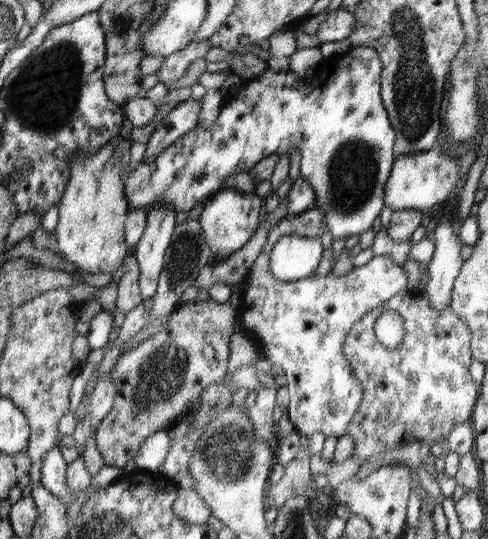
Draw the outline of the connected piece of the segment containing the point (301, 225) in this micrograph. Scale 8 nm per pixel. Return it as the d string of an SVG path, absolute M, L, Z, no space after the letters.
M312 207L299 214L286 215L271 229L260 255L250 266L247 274L248 287L244 289L244 295L236 308L236 313L240 318L243 335L248 335L256 341L259 358L276 364L286 375L286 387L289 389L290 397L286 413L290 422L294 424L295 430L307 437L322 433L325 436L340 438L346 434L348 425L358 413L362 397L362 386L342 354L343 343L354 323L398 293L408 291L408 275L403 266L394 263L390 257L374 256L367 265L354 267L349 273L340 277L332 274L324 277L314 273L300 281L290 281L290 283L278 281L270 273L270 254L273 247L285 235L320 236L325 230L322 220L324 216L320 209Z

